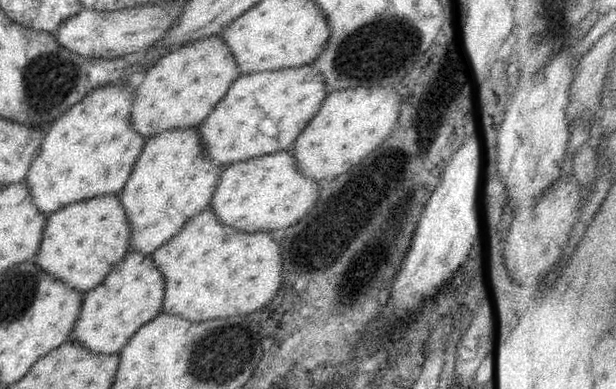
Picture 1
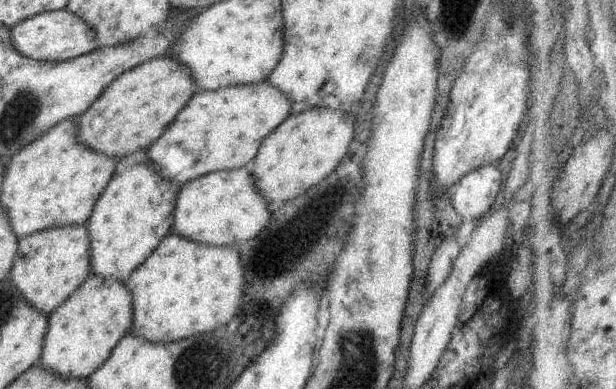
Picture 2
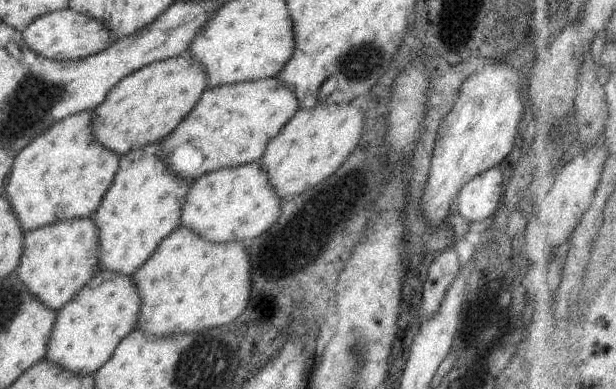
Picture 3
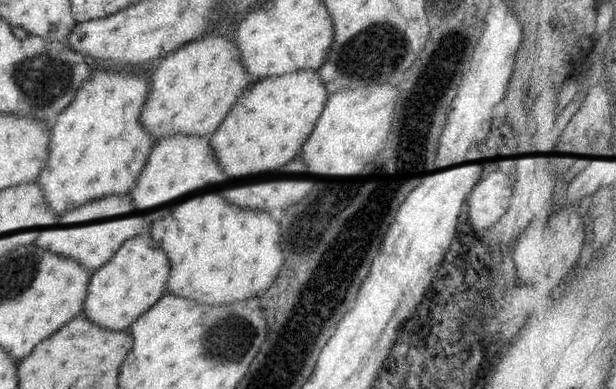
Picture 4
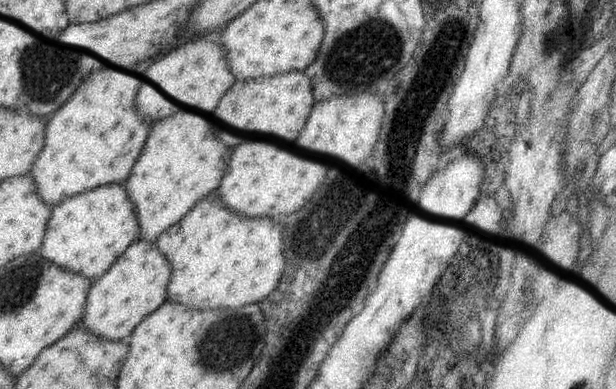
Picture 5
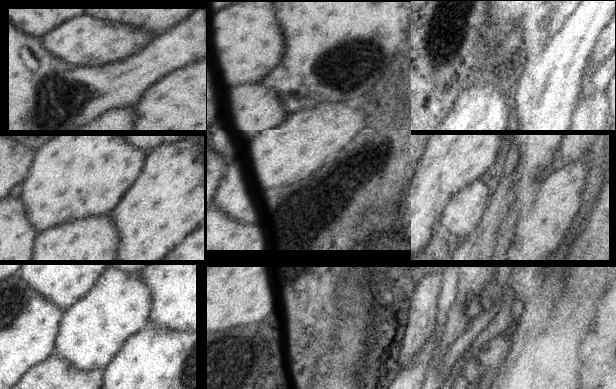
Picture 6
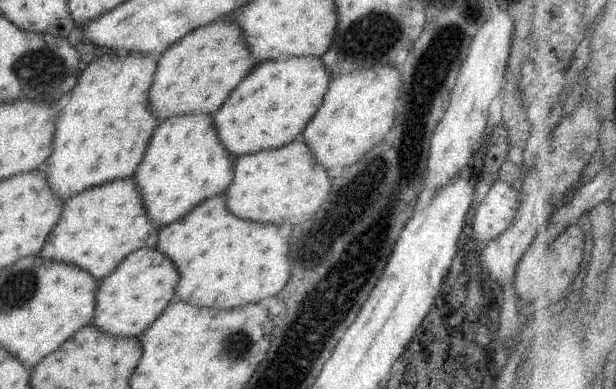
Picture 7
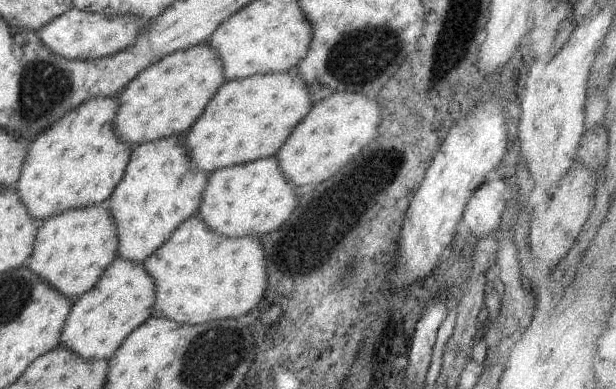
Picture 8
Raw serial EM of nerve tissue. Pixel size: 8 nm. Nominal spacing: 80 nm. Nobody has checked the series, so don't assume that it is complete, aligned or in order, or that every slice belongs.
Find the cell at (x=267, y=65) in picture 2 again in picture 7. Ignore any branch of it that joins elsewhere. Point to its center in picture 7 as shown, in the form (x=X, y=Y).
(x=298, y=17)

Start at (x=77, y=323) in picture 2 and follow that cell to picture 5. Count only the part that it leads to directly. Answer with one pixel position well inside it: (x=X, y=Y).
(x=135, y=285)

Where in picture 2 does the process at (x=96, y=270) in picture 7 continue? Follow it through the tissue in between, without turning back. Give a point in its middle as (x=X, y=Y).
(x=49, y=265)

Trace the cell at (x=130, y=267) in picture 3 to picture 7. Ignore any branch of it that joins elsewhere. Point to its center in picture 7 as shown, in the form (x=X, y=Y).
(x=183, y=165)

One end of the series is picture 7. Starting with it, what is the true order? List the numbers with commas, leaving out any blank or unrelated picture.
7, 4, 5, 1, 8, 6, 3, 2

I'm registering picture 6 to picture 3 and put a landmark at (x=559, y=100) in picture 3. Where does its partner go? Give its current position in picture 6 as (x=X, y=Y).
(x=552, y=102)

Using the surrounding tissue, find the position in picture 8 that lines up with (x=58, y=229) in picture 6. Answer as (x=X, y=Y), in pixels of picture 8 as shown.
(x=51, y=225)

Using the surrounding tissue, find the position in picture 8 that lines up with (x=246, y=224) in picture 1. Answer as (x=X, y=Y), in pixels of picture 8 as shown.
(x=238, y=225)

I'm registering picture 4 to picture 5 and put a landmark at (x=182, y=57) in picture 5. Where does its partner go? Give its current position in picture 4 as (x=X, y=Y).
(x=189, y=58)

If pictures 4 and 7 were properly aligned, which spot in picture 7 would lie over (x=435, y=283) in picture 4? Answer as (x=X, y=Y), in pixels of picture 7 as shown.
(x=438, y=297)

